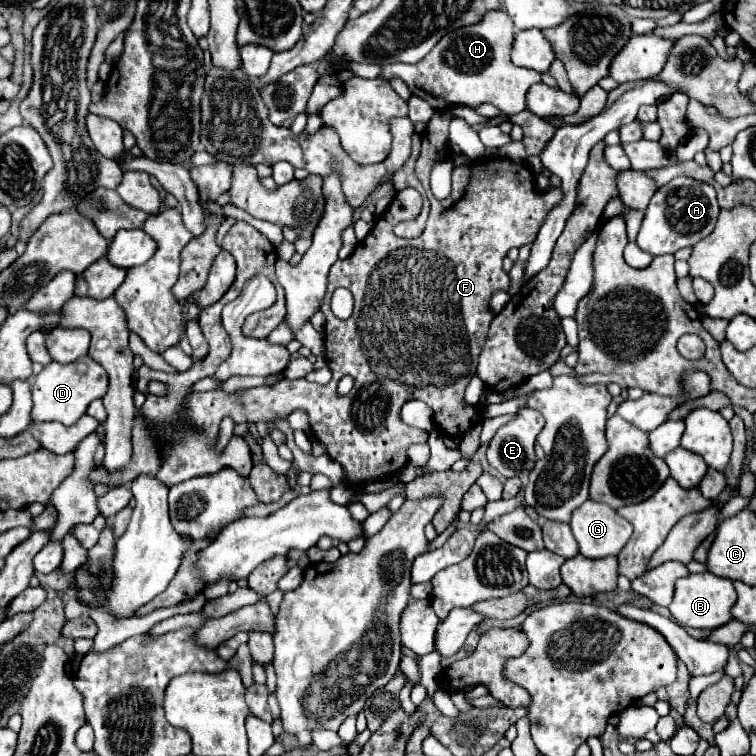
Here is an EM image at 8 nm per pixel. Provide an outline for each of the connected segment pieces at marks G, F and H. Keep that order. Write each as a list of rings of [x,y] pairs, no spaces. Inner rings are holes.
[[[585,501],[573,511],[571,529],[579,543],[579,553],[591,559],[617,555],[631,537],[631,523],[613,507]]]
[[[435,113],[435,115],[433,115],[433,119],[431,119],[431,123],[429,123],[429,133],[423,135],[423,149],[421,149],[421,155],[419,155],[417,165],[415,165],[415,173],[417,173],[417,177],[423,177],[423,187],[429,191],[429,201],[431,201],[429,223],[427,223],[423,235],[417,237],[417,239],[399,239],[399,237],[395,237],[395,233],[393,233],[393,225],[399,223],[401,219],[415,219],[415,215],[411,213],[411,209],[415,207],[415,205],[413,205],[413,203],[415,203],[415,197],[411,197],[413,191],[411,191],[411,189],[403,189],[403,191],[399,191],[399,193],[395,195],[395,199],[391,201],[389,209],[387,209],[385,215],[375,223],[375,227],[371,229],[371,233],[369,233],[363,241],[357,243],[355,251],[353,251],[347,259],[337,261],[337,263],[331,267],[331,271],[329,271],[329,285],[327,285],[327,293],[325,293],[325,297],[323,297],[323,301],[321,301],[321,311],[323,311],[325,317],[327,317],[323,337],[325,337],[325,359],[329,361],[329,367],[331,367],[331,371],[333,371],[331,383],[329,383],[329,385],[317,385],[317,383],[301,383],[301,381],[283,379],[283,381],[279,381],[279,383],[273,385],[273,387],[255,387],[255,389],[249,389],[249,391],[243,391],[243,393],[235,393],[235,395],[229,395],[229,393],[225,393],[225,391],[221,391],[221,389],[213,389],[213,391],[207,391],[207,393],[189,393],[187,399],[185,399],[185,405],[183,405],[185,421],[187,421],[191,427],[195,427],[197,431],[203,431],[203,433],[207,435],[207,443],[211,443],[211,445],[215,443],[217,433],[219,433],[219,423],[221,423],[223,417],[231,417],[231,419],[235,421],[235,425],[245,423],[245,421],[253,421],[253,423],[263,421],[263,423],[267,423],[267,421],[275,421],[275,419],[287,419],[293,411],[301,409],[301,411],[307,413],[309,423],[311,423],[311,429],[313,429],[313,435],[325,445],[327,455],[329,455],[331,459],[335,459],[337,463],[343,465],[345,483],[347,483],[347,485],[361,485],[361,483],[367,483],[369,479],[381,479],[379,475],[391,475],[391,477],[395,477],[395,473],[399,473],[399,471],[408,464],[407,450],[409,446],[416,443],[427,443],[429,437],[427,431],[407,426],[401,421],[401,407],[403,407],[409,399],[421,399],[421,401],[425,401],[425,403],[437,413],[437,427],[439,427],[441,431],[445,431],[445,435],[449,435],[449,437],[461,437],[467,429],[471,429],[471,427],[479,421],[479,405],[477,405],[477,407],[467,405],[467,403],[463,401],[463,391],[465,391],[467,383],[471,381],[471,369],[477,365],[477,361],[473,363],[471,357],[479,357],[479,347],[483,347],[487,329],[489,329],[489,325],[491,325],[491,319],[495,317],[495,313],[489,309],[489,299],[491,299],[497,291],[509,291],[509,287],[511,287],[511,277],[509,277],[509,273],[503,271],[503,257],[507,255],[507,251],[509,251],[511,247],[523,247],[523,245],[527,245],[527,243],[533,243],[533,239],[537,237],[537,227],[539,227],[541,219],[545,219],[547,211],[551,211],[551,209],[557,205],[557,199],[561,199],[561,191],[559,191],[559,189],[549,189],[547,193],[535,193],[535,179],[533,179],[533,173],[531,173],[531,169],[529,169],[527,165],[523,165],[523,163],[513,163],[513,161],[507,159],[507,157],[495,155],[495,159],[483,159],[483,161],[479,159],[479,161],[471,161],[471,163],[467,163],[467,165],[455,167],[455,169],[453,169],[453,191],[451,191],[451,195],[449,195],[447,199],[443,199],[443,201],[435,199],[433,193],[431,193],[431,189],[429,189],[429,171],[431,171],[433,163],[445,159],[445,155],[447,155],[447,143],[445,143],[445,141],[447,141],[447,137],[449,137],[449,121],[451,121],[449,113]],[[337,287],[349,289],[349,291],[353,293],[353,297],[355,297],[353,315],[351,315],[349,319],[345,319],[345,321],[337,319],[337,317],[331,313],[331,309],[329,309],[331,295],[333,295],[333,291],[335,291]],[[343,375],[349,375],[349,377],[353,377],[353,381],[355,381],[355,383],[353,383],[353,389],[351,389],[347,395],[339,395],[339,393],[337,393],[337,383],[339,383],[339,379],[341,379]]]
[[[491,11],[485,15],[483,23],[465,27],[459,31],[459,35],[457,31],[447,33],[419,63],[385,65],[379,77],[385,81],[399,77],[413,95],[421,95],[421,99],[429,101],[433,109],[447,109],[451,105],[467,105],[475,109],[483,103],[493,103],[503,111],[503,115],[515,115],[527,109],[525,95],[533,83],[541,81],[541,75],[537,71],[513,65],[511,47],[513,21],[509,15],[505,15],[505,11]]]

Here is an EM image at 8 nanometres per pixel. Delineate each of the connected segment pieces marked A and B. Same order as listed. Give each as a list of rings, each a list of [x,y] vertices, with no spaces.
[[[675,177],[667,185],[663,185],[653,197],[649,207],[645,209],[645,219],[641,231],[637,235],[637,245],[651,255],[671,255],[683,247],[695,245],[705,239],[719,215],[719,205],[715,197],[715,189],[703,181],[689,177]]]
[[[709,571],[705,573],[691,573],[683,579],[675,581],[675,597],[669,605],[669,611],[673,619],[683,627],[695,627],[695,629],[717,629],[731,621],[731,607],[737,601],[737,593],[733,587],[733,581],[725,577],[717,577]]]

